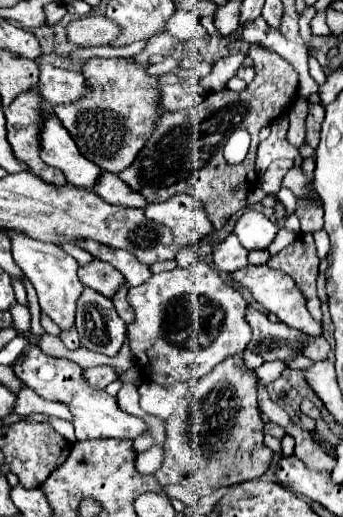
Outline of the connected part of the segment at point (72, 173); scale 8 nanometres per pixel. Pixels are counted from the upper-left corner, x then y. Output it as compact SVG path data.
M45 114L41 142L43 142L41 152L43 162L59 168L69 180L69 184L93 190L103 170L79 152L77 144L73 142L73 138L69 136L69 132L63 128L55 114Z

